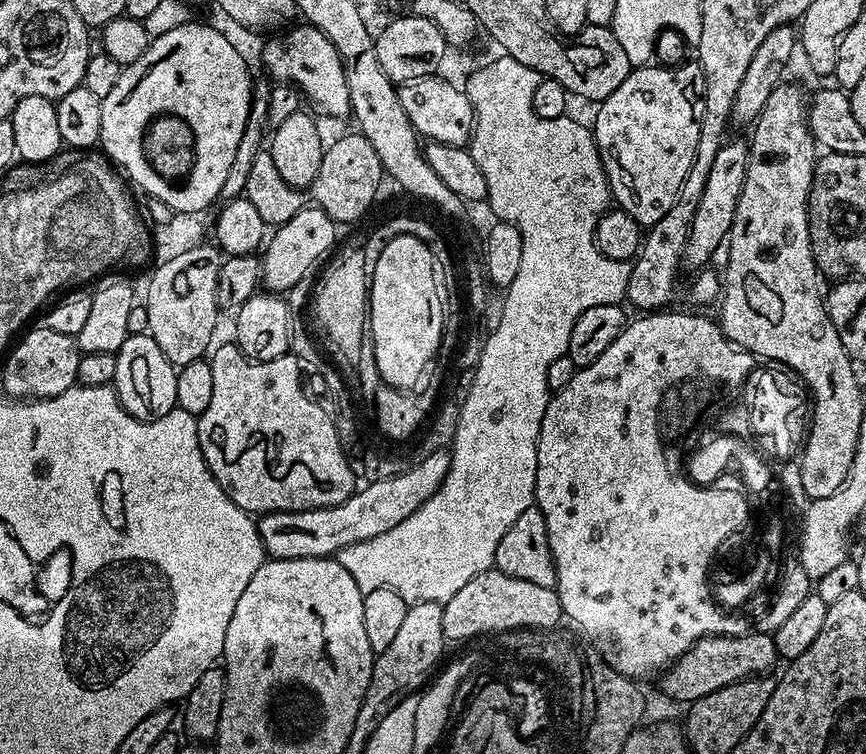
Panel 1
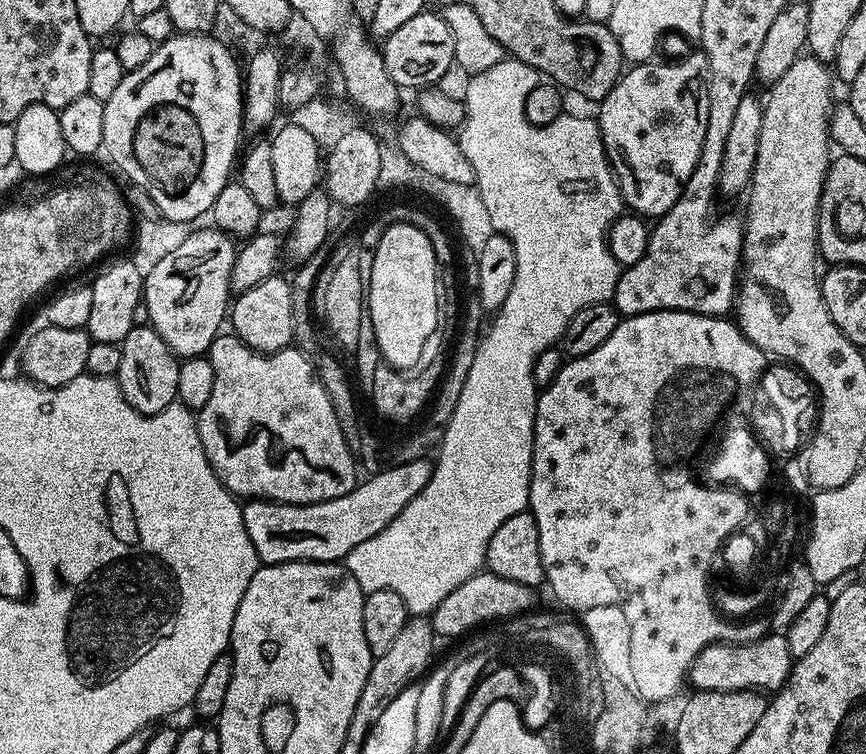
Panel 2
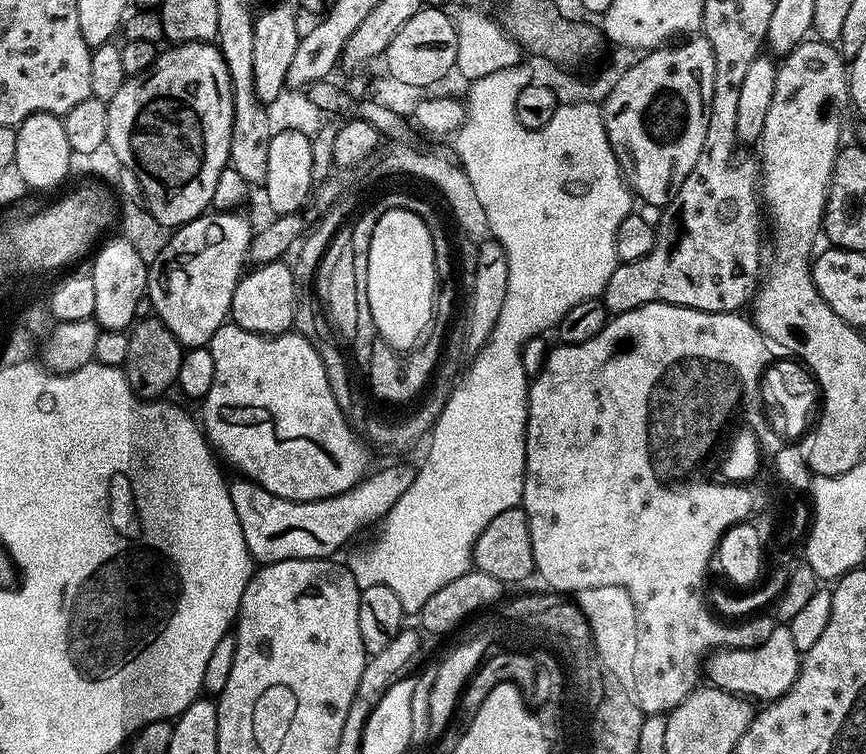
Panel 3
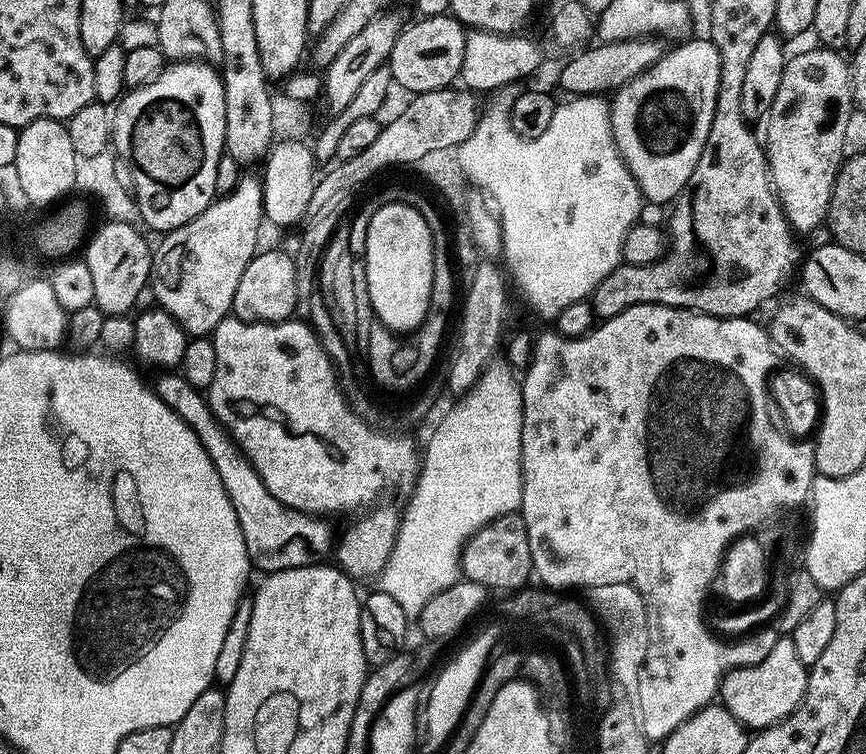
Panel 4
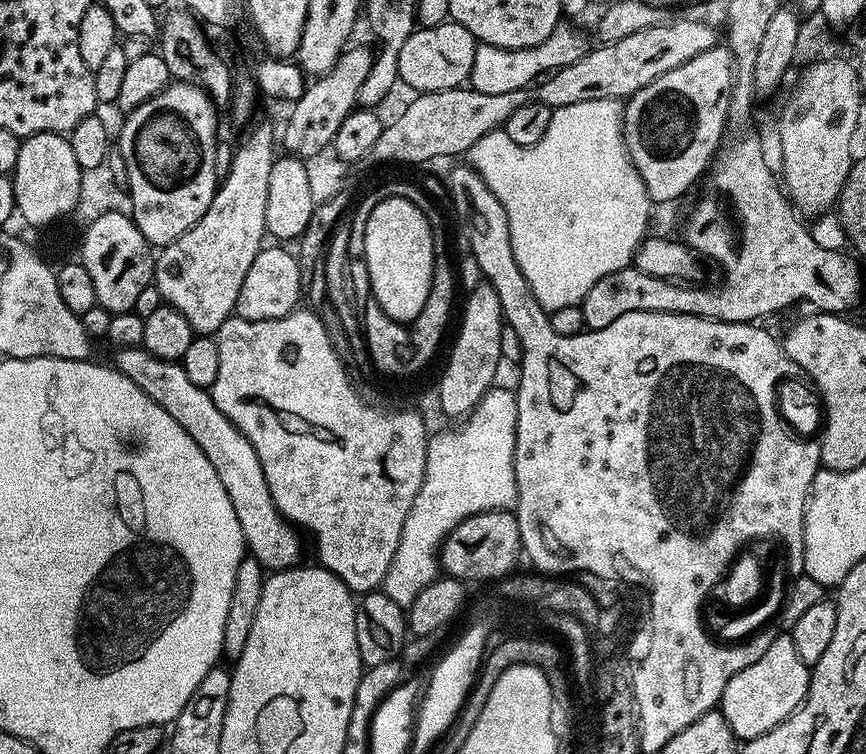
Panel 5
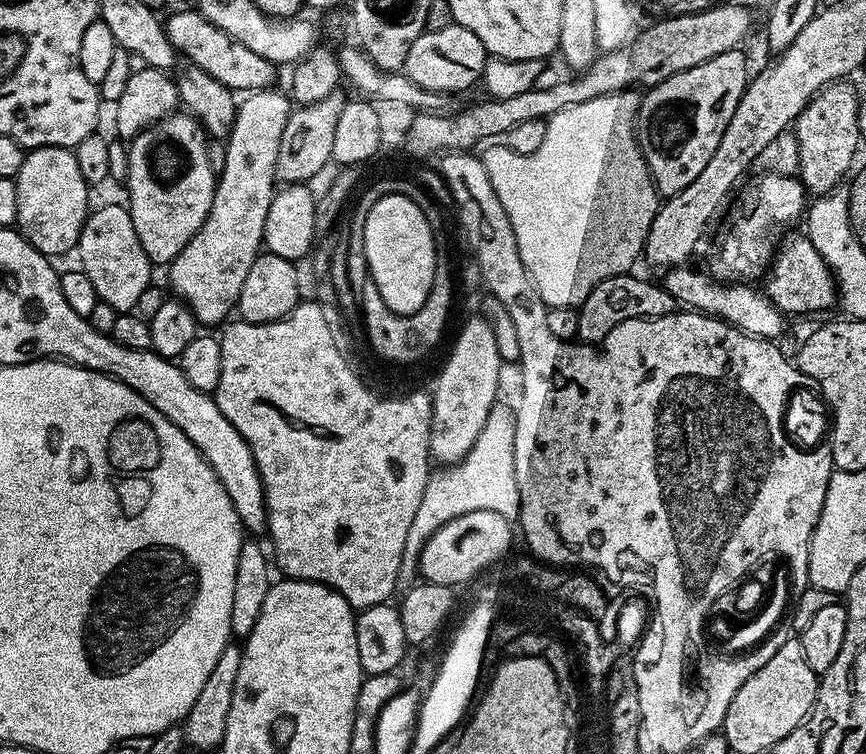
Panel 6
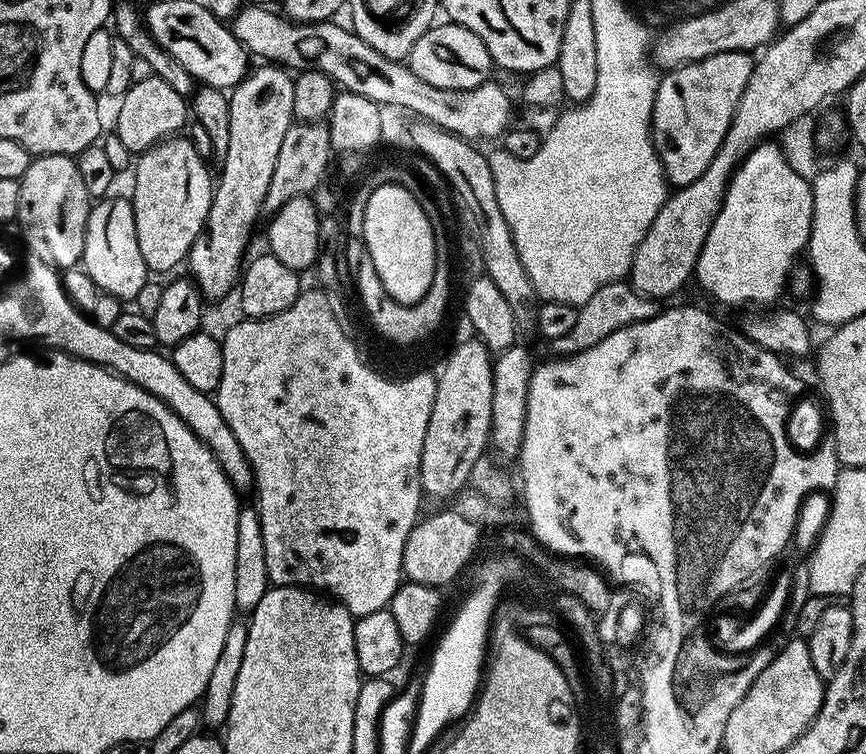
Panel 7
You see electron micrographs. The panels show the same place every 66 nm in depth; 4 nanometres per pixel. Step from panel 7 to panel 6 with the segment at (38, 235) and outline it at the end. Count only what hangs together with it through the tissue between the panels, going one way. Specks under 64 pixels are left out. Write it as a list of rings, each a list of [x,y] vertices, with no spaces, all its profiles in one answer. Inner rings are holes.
[[[33,148],[25,151],[22,170],[18,170],[14,181],[17,188],[14,224],[20,235],[49,258],[73,251],[90,215],[90,185],[82,178],[82,170],[78,170],[75,151],[70,148]]]

